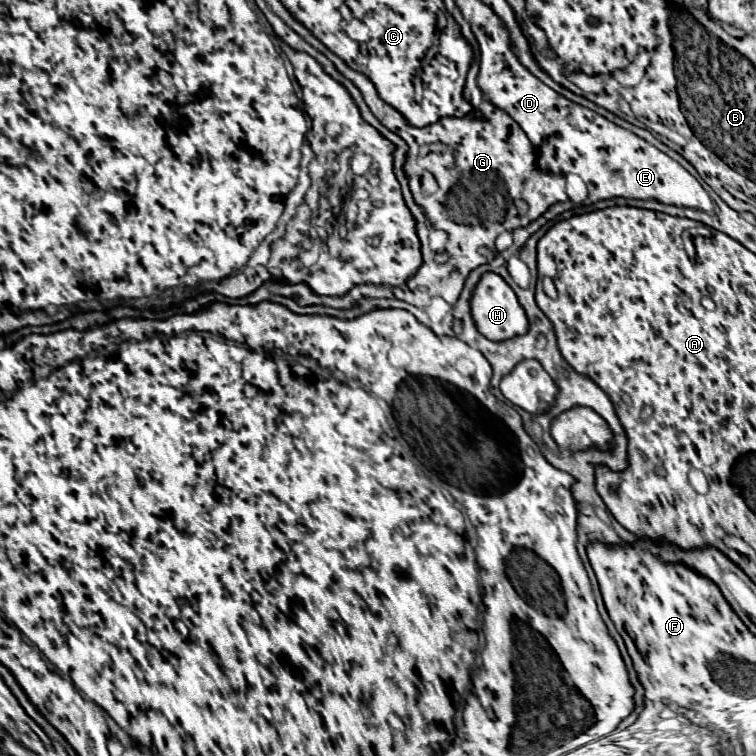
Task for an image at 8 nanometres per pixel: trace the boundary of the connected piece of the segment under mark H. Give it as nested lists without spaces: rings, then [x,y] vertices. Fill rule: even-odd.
[[[488,272],[480,278],[474,296],[470,300],[470,308],[472,308],[472,318],[478,326],[478,330],[494,342],[502,342],[502,340],[510,340],[514,336],[522,336],[528,332],[528,318],[524,308],[520,306],[514,290],[494,272]]]

